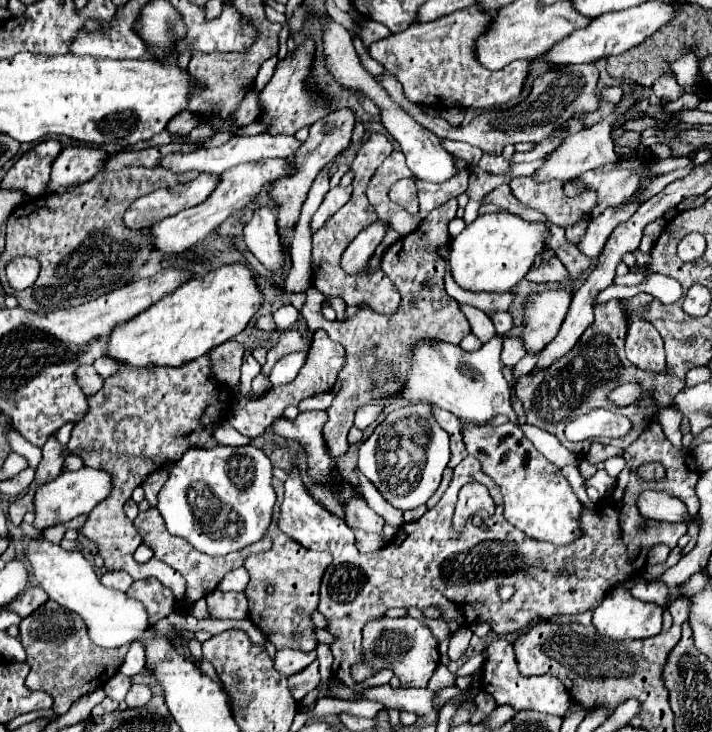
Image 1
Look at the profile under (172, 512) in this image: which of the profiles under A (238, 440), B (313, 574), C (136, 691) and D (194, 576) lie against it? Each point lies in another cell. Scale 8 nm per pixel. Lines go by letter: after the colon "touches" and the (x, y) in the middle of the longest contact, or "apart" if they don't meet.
A: touches (234, 446)
B: touches (273, 505)
C: apart
D: touches (194, 546)

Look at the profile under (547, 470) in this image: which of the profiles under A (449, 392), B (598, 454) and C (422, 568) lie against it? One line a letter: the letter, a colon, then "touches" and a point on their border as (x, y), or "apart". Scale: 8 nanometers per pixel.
A: touches (479, 425)
B: apart
C: touches (547, 541)

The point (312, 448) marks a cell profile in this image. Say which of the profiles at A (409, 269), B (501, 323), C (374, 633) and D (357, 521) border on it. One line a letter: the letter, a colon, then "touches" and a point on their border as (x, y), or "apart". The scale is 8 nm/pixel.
A: touches (323, 436)
B: apart
C: apart
D: touches (350, 500)

